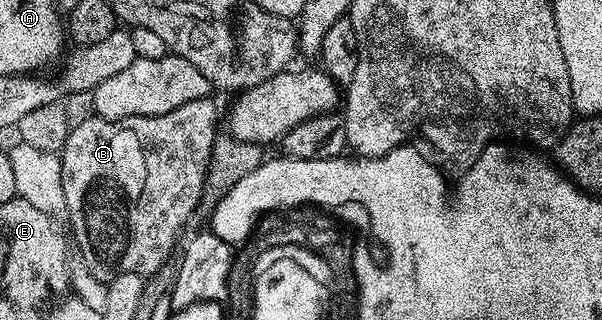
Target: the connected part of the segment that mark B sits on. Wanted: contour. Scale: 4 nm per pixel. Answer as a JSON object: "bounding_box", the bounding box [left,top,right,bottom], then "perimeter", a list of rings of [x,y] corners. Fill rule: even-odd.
{"bounding_box":[59,96,221,282],"perimeter":[[[208,96],[198,98],[181,108],[173,108],[173,112],[165,112],[161,116],[137,116],[136,118],[122,118],[121,120],[109,120],[98,116],[83,118],[80,122],[76,121],[71,127],[69,136],[65,140],[63,149],[59,154],[61,160],[61,180],[65,188],[65,218],[71,221],[70,233],[73,235],[73,242],[79,245],[79,254],[82,265],[97,276],[97,280],[102,282],[112,282],[117,276],[122,274],[142,274],[150,276],[164,266],[172,257],[171,253],[175,250],[175,241],[179,238],[179,233],[187,226],[187,221],[191,217],[196,217],[199,209],[199,201],[203,198],[203,186],[207,183],[207,170],[211,167],[211,153],[215,148],[217,129],[215,125],[220,125],[221,114],[215,107],[214,97]]]}

